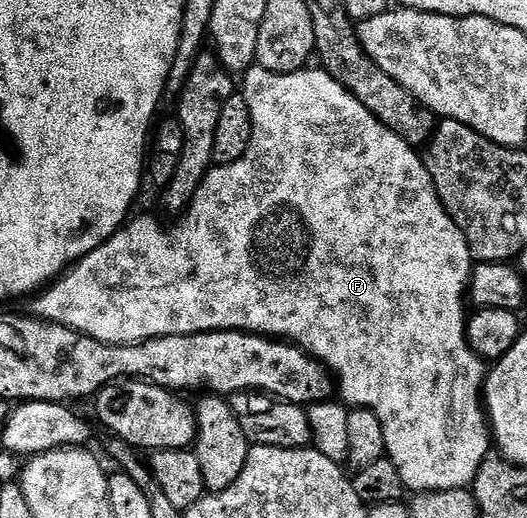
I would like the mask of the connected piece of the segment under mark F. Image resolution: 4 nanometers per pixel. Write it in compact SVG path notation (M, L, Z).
M252 67L242 74L241 92L249 103L253 123L249 151L245 151L245 155L232 165L216 164L209 170L201 187L197 187L197 195L193 195L186 213L178 218L179 225L171 230L167 230L155 217L136 216L128 220L100 249L94 249L76 262L64 276L46 286L34 298L34 316L55 321L58 325L69 325L84 337L110 345L140 345L154 337L210 333L212 329L241 329L244 333L282 339L299 346L310 357L326 365L337 386L338 400L343 405L351 409L368 409L377 415L377 419L381 419L386 456L397 467L407 491L416 494L468 488L474 482L481 463L493 449L491 426L483 404L485 362L469 347L469 313L463 310L463 301L465 305L469 297L473 268L471 248L457 223L453 223L453 219L444 211L435 184L423 165L422 156L403 136L382 125L322 67L311 68L304 67L295 73L270 73Z

